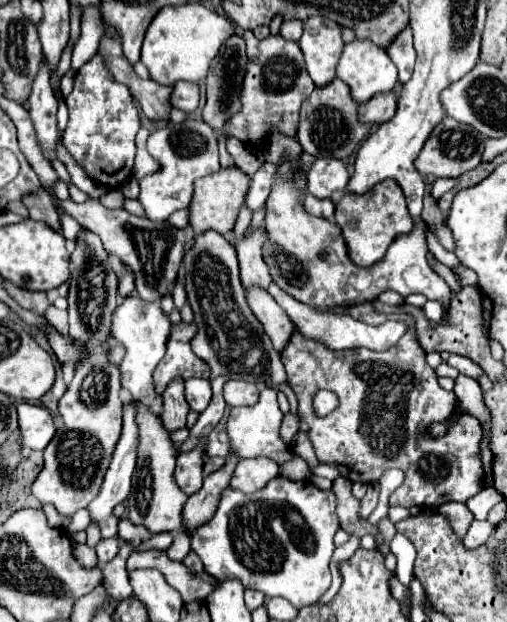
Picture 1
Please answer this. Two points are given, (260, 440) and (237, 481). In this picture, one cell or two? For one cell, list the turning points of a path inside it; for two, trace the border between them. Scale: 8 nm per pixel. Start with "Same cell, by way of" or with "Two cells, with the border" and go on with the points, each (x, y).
Two cells, with the border (239, 459), (266, 457), (271, 458), (272, 460), (274, 460), (274, 462), (277, 462), (280, 465)

